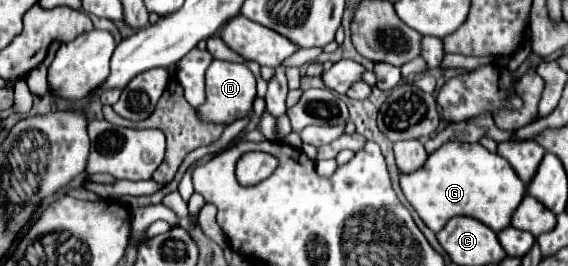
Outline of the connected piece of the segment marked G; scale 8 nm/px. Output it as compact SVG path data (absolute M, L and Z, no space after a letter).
M446 143L434 153L428 155L422 169L416 169L414 173L400 173L400 189L406 197L406 201L414 207L414 211L420 215L420 219L426 223L428 229L438 233L448 219L456 215L468 215L484 225L488 225L494 233L502 231L506 225L510 225L510 213L516 211L524 197L524 183L518 179L510 163L500 157L498 153L490 153L480 143Z

